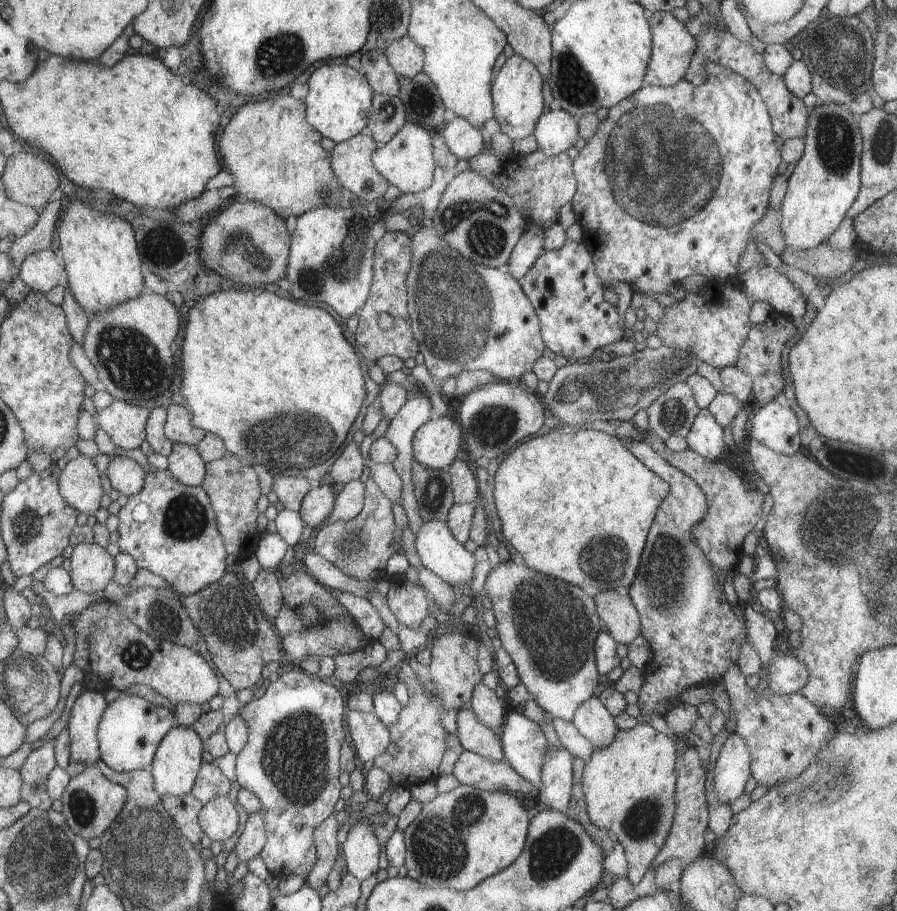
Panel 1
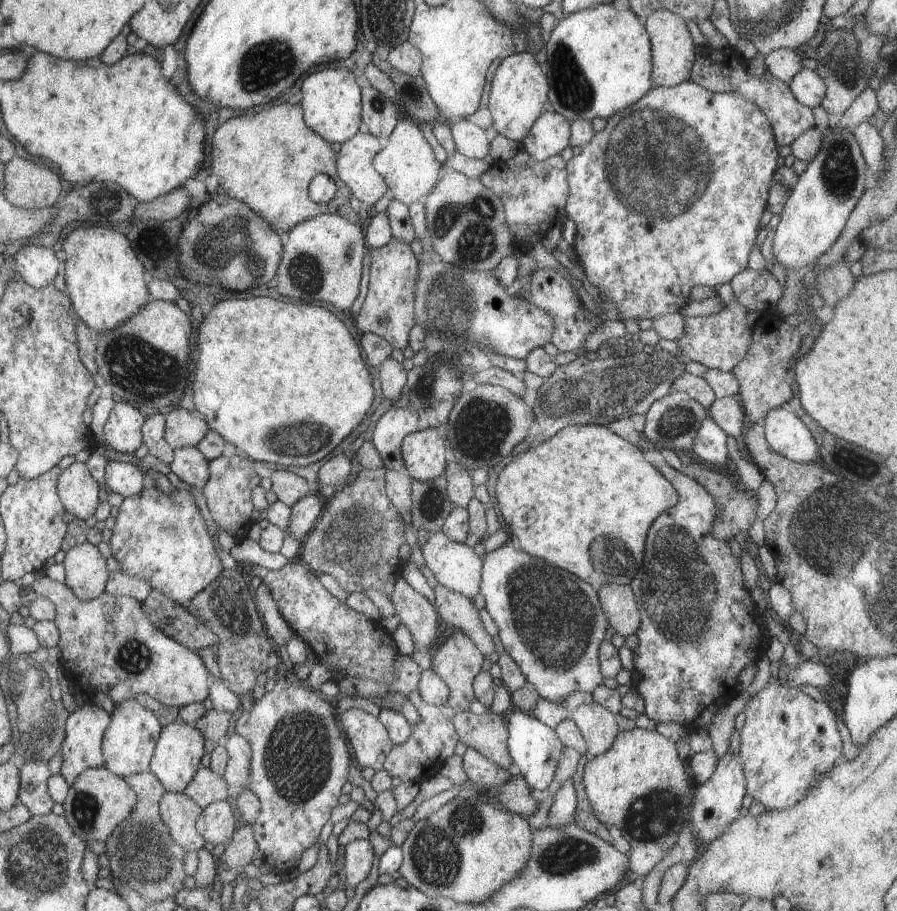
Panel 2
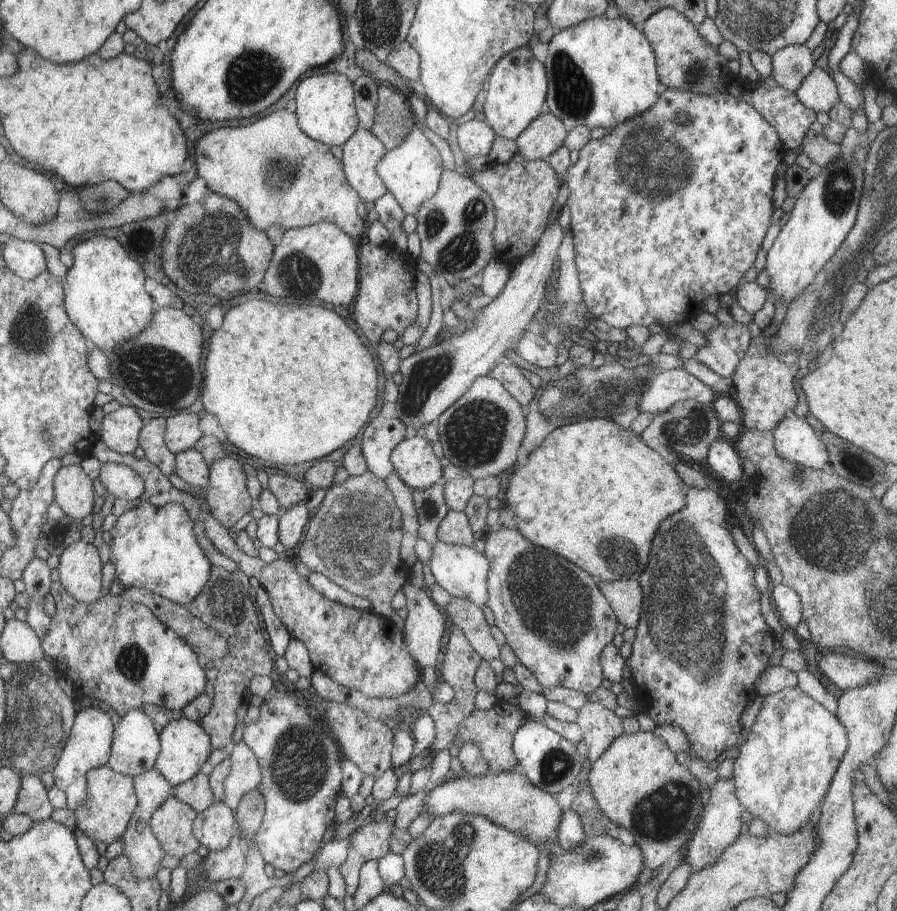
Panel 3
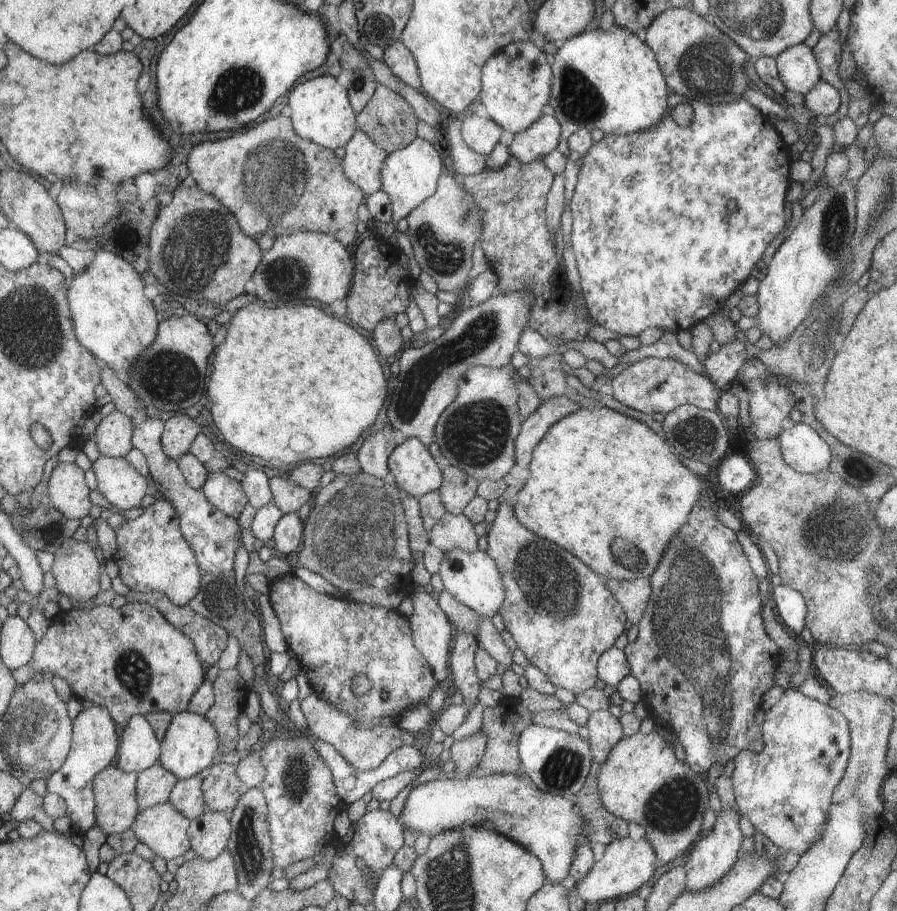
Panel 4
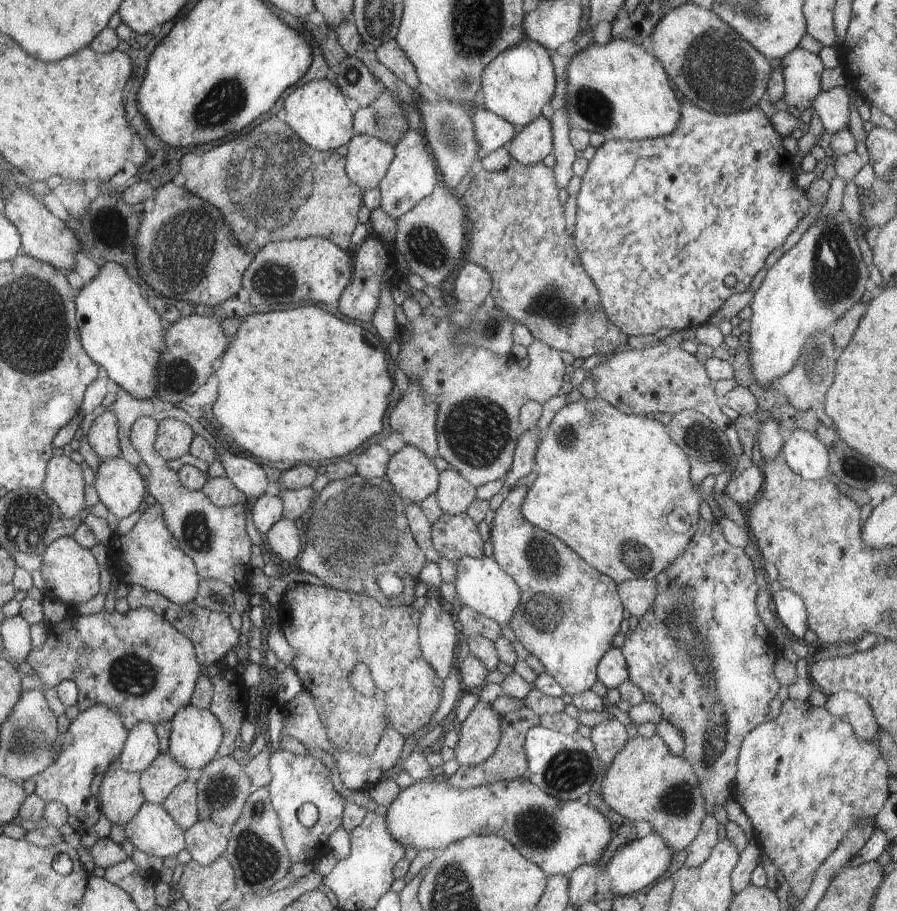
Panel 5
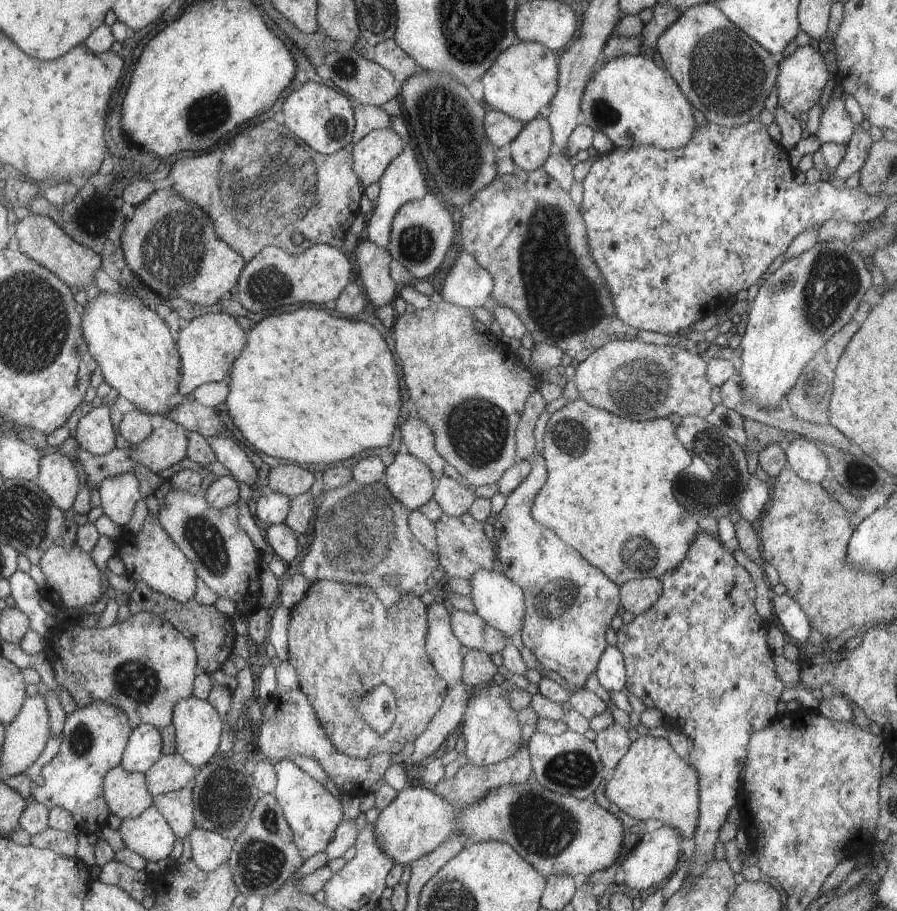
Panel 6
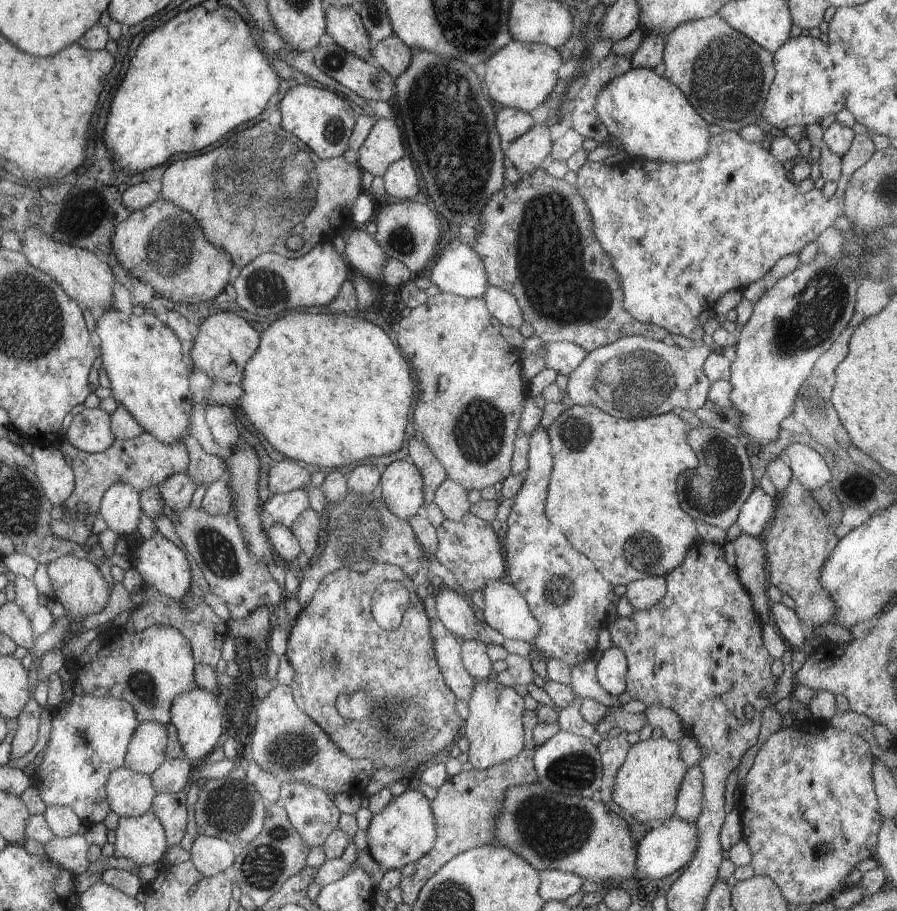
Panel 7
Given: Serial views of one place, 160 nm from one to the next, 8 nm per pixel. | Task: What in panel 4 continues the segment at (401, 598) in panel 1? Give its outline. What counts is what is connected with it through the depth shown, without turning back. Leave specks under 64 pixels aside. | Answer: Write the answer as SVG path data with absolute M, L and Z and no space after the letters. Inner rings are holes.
M415 588L411 599L413 600L414 612L409 618L409 623L414 644L430 665L436 680L449 680L451 670L448 662L450 658L450 642L452 642L455 632L454 625L442 608L440 608L438 601L430 595L429 589Z

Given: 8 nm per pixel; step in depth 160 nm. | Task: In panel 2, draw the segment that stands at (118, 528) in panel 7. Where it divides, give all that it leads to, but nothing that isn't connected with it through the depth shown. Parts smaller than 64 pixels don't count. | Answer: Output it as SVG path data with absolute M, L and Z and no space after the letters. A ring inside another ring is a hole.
M108 461L105 468L105 484L122 496L138 496L148 485L144 472L136 465L120 461Z

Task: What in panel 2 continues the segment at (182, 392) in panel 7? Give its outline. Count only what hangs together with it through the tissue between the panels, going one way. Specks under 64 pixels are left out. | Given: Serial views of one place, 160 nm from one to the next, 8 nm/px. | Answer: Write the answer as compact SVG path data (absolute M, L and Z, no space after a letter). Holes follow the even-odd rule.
M77 224L65 231L60 248L66 252L65 292L77 318L98 334L114 330L137 315L146 304L144 266L134 256L130 242L120 230L84 228Z

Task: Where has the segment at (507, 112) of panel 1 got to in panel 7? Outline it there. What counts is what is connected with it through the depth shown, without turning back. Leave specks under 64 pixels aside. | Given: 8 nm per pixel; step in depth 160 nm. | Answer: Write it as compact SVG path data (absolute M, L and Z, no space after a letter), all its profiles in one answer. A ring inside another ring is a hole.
M512 39L485 62L484 90L489 100L504 107L532 112L546 101L558 82L558 68L562 66L560 53L542 43L523 43Z

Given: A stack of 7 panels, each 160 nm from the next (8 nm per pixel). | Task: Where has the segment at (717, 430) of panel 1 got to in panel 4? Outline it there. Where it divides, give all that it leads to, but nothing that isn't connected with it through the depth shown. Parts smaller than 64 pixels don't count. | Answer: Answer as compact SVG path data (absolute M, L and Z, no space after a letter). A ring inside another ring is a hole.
M730 451L718 463L718 480L722 488L740 496L756 484L756 471L743 454Z

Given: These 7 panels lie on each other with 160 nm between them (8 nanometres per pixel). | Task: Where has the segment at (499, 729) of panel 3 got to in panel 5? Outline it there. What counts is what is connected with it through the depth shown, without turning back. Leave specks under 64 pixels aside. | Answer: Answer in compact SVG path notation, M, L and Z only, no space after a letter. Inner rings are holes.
M526 706L504 715L501 724L501 739L496 752L488 760L474 767L460 765L460 768L453 775L450 775L448 784L457 789L473 789L483 784L487 785L503 780L528 779L529 766L527 765L527 756L523 746L528 730L538 725L539 716Z

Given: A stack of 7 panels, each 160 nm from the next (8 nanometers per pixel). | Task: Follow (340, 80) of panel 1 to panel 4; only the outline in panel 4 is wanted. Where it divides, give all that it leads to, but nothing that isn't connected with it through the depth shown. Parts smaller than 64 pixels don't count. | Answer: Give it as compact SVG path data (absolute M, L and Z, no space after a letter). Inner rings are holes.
M329 74L297 84L288 95L294 131L300 137L333 151L338 150L338 146L345 146L358 130L358 116L354 114L348 97L347 89Z

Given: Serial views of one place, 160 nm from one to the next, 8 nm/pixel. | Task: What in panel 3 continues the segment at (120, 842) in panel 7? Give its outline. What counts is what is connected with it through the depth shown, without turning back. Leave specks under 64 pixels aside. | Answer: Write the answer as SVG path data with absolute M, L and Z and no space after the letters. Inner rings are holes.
M174 794L155 810L150 820L151 828L166 854L183 859L196 853L201 845L194 833L196 818L198 813L195 809Z

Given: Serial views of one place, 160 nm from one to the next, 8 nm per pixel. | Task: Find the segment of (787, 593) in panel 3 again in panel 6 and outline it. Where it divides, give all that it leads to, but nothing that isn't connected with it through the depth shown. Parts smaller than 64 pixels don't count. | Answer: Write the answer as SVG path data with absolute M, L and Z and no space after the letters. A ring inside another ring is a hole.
M771 594L771 608L774 608L778 624L790 638L798 640L800 646L808 642L811 624L798 602L787 594L781 596Z

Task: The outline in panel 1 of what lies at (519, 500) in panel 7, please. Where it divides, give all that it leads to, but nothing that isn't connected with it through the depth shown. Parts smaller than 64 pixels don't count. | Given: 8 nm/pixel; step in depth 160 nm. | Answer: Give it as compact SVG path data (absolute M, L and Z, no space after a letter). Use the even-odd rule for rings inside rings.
M517 558L492 567L485 582L486 595L492 601L501 646L514 661L521 683L550 718L571 721L576 709L586 702L598 686L595 663L595 640L603 622L598 616L595 600L578 586L545 575L521 563Z

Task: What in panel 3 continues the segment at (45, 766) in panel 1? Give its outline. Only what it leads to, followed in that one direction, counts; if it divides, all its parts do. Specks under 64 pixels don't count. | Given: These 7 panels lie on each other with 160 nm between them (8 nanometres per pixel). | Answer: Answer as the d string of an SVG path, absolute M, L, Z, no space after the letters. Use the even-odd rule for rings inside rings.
M25 774L14 812L29 816L33 821L45 821L51 818L53 810L55 808L49 801L47 789L40 777Z

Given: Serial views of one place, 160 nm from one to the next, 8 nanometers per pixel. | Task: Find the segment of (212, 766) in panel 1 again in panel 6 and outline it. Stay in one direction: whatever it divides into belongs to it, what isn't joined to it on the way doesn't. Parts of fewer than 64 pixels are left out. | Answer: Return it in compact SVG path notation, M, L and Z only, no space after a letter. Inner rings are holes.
M191 785L176 792L154 796L153 805L168 821L176 838L182 840L195 829L195 801Z

